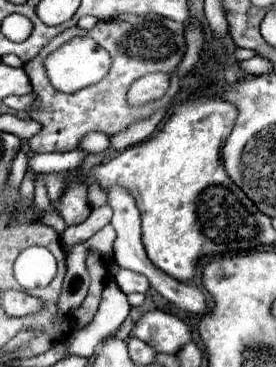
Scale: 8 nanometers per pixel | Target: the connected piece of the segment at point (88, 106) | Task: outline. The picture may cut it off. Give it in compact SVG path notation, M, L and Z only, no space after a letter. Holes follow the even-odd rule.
M124 16L124 18L112 20L112 22L98 22L88 32L80 30L80 28L70 28L64 34L52 38L48 42L48 46L34 60L24 64L24 70L26 70L28 78L32 80L34 92L38 94L38 100L40 100L40 110L32 112L30 116L42 124L42 132L28 140L30 150L32 152L76 150L80 138L92 130L98 130L98 132L104 132L106 136L112 136L112 134L124 130L128 124L136 122L138 118L150 116L152 110L168 106L168 102L178 92L178 76L172 78L172 84L170 84L166 96L156 100L156 102L148 102L144 106L130 106L126 100L126 94L128 94L130 84L146 74L172 72L180 64L184 50L186 50L184 24L162 18L162 16ZM76 36L90 36L98 44L102 44L102 48L108 50L112 56L112 68L106 74L106 78L102 78L100 82L96 82L88 88L82 88L78 92L64 94L64 92L54 90L54 86L48 82L48 74L44 70L44 54L50 54L52 50L56 50L64 42L68 42L68 38L76 38Z

